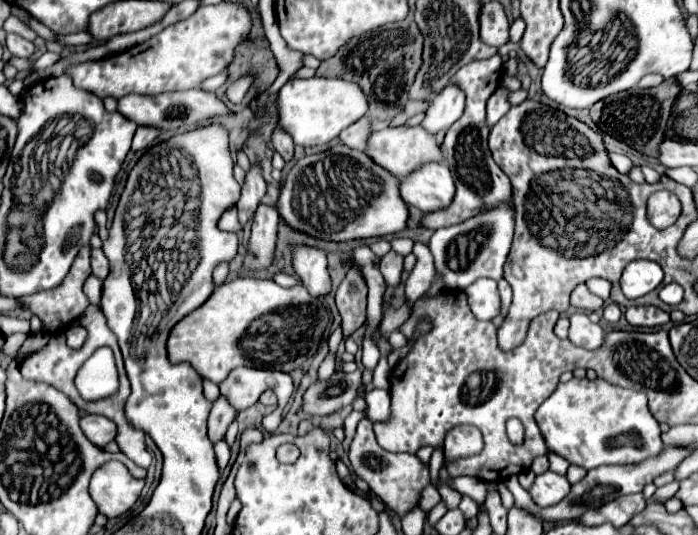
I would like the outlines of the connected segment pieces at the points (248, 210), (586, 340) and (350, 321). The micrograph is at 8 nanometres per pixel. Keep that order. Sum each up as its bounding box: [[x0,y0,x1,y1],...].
[[237,163,267,225],[569,313,605,349],[335,267,367,335]]

